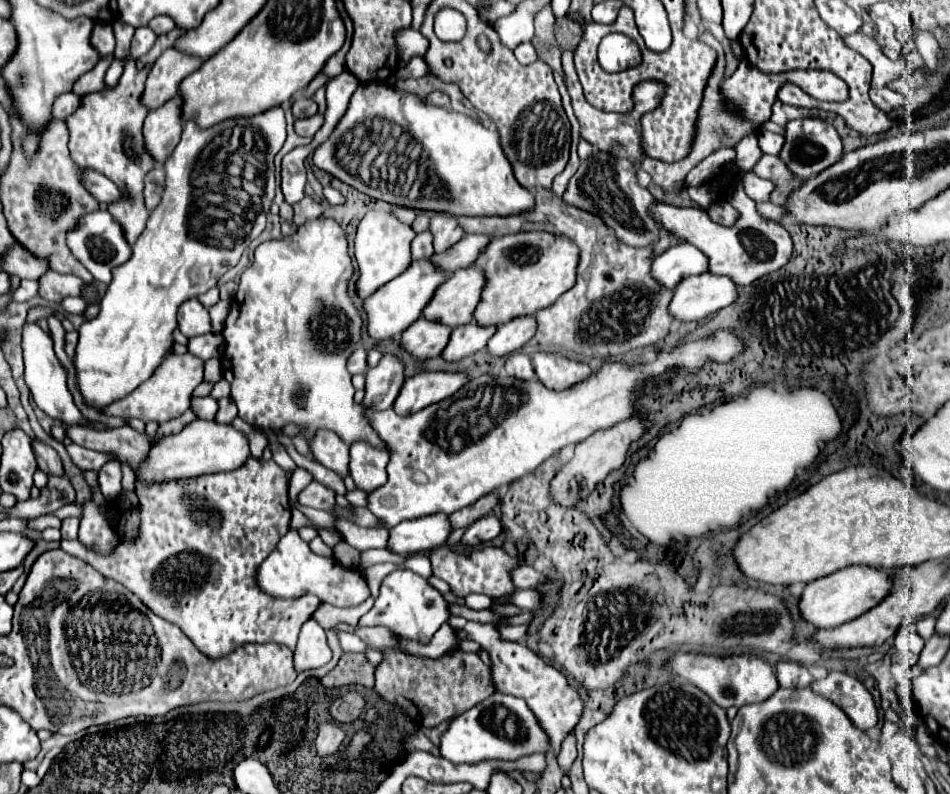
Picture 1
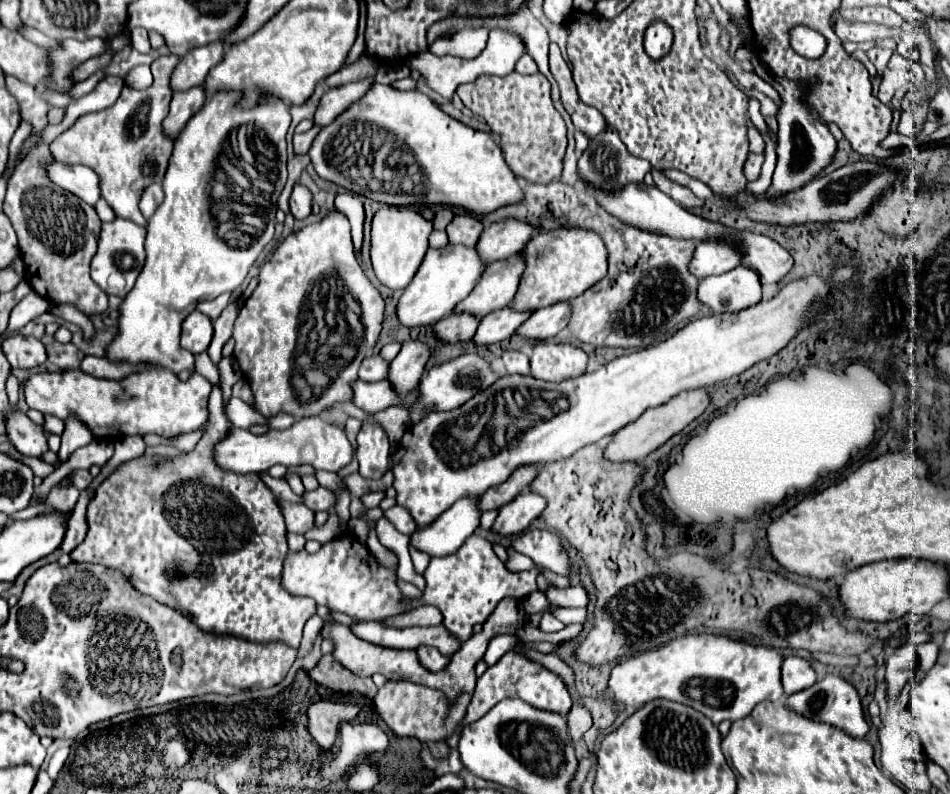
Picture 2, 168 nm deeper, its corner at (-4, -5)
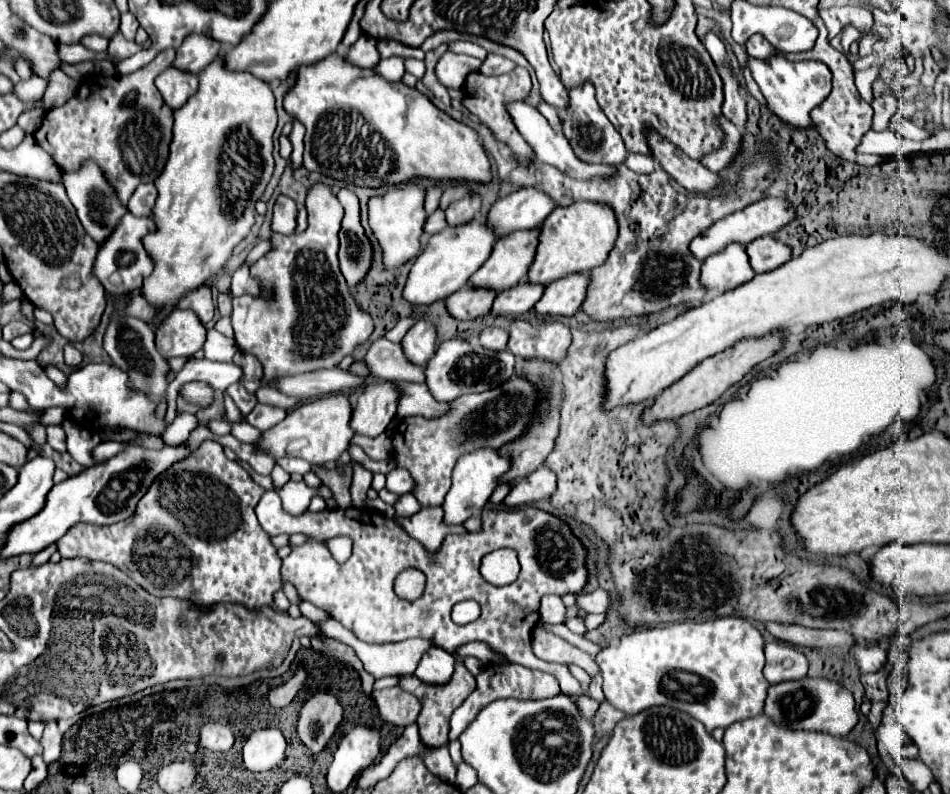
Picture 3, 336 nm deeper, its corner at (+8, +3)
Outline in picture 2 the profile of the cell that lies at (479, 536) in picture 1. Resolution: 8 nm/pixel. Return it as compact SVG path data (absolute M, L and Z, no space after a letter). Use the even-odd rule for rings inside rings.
M521 492L515 500L505 504L493 524L497 534L521 534L529 524L539 518L539 514L547 508L547 500L535 492Z

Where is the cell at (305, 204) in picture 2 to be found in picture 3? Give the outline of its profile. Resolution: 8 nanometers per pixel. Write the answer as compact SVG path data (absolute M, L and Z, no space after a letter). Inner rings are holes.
M279 196L273 208L273 224L271 230L279 234L291 234L297 226L297 204L289 196Z

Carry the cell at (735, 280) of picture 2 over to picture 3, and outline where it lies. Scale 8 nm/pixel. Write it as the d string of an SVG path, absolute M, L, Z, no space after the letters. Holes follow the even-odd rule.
M729 244L725 252L709 256L703 262L699 280L707 290L729 292L731 288L739 288L739 284L745 284L753 276L755 272L749 266L745 246Z

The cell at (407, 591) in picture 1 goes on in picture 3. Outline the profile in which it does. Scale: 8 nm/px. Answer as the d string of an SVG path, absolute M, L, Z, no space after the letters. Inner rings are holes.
M443 650L427 652L419 660L415 676L427 684L445 684L453 674L453 662L455 662L455 658L451 658Z

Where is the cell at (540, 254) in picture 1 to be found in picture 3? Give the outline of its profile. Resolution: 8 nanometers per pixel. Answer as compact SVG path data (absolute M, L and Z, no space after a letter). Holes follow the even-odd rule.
M577 202L567 208L555 208L541 226L539 246L529 266L527 280L531 284L549 286L555 280L561 280L563 276L575 272L589 272L591 268L605 262L615 240L617 240L617 220L609 206Z

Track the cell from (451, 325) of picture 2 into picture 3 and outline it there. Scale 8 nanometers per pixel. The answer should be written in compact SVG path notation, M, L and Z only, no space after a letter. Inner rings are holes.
M465 286L459 292L451 294L445 300L445 306L455 320L475 320L477 316L485 316L491 310L495 296L497 294L493 290Z

